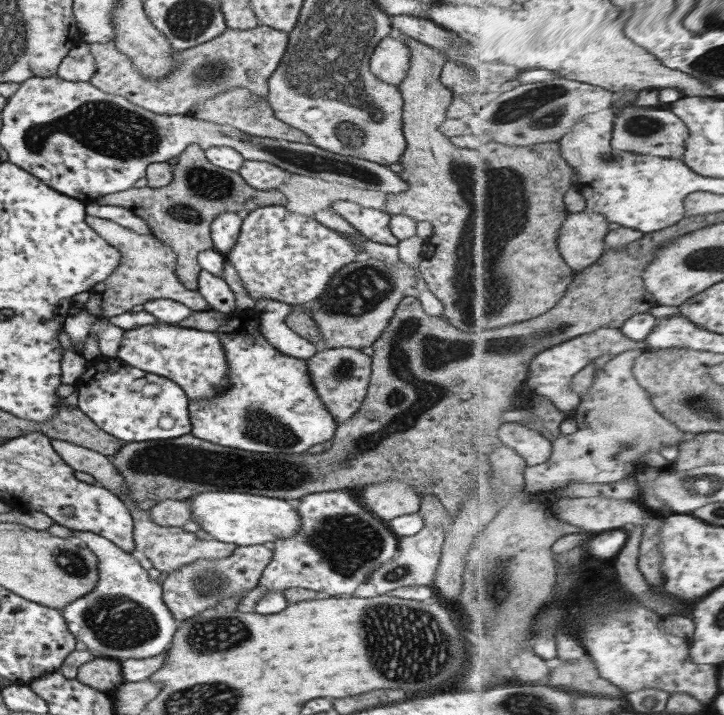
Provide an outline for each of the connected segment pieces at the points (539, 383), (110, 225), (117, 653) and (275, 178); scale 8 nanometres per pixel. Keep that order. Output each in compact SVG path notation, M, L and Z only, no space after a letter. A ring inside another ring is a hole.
M599 328L590 333L575 335L571 340L545 349L535 356L530 366L526 387L546 395L555 403L559 411L573 412L573 408L577 410L580 405L580 400L573 391L573 378L576 374L579 374L585 366L589 365L589 362L593 362L594 358L602 354L609 353L616 357L627 350L643 350L645 345L647 342L631 340L623 334L623 328Z
M85 215L84 221L95 234L119 252L120 258L118 266L107 278L88 290L89 297L83 305L71 306L68 316L87 312L95 317L113 317L129 312L133 306L155 298L167 298L179 302L193 311L205 311L208 308L204 298L196 290L189 290L179 282L175 275L175 253L163 241L152 234L137 233L132 228L121 226L109 219Z
M75 530L71 531L71 536L74 541L84 542L85 546L95 554L99 577L96 578L95 587L89 593L73 600L61 610L61 617L68 632L82 642L87 647L87 651L91 654L97 652L99 657L122 661L154 657L166 652L179 622L172 620L170 612L163 605L162 585L147 576L146 570L131 556L131 553L121 550L106 538Z
M245 161L236 171L243 180L254 190L274 190L285 182L290 173L269 162Z

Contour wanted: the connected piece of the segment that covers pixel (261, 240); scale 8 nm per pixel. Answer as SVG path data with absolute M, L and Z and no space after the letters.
M263 206L247 213L241 221L239 234L235 239L235 245L231 246L225 254L225 261L231 264L239 281L243 283L243 289L249 297L255 299L273 299L285 304L305 306L309 301L315 300L327 289L327 283L331 276L341 266L347 266L359 254L361 250L349 242L343 234L329 230L327 226L319 224L317 220L287 211L284 206Z

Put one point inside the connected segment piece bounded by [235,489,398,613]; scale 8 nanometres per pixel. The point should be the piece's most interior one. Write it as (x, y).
(338, 544)

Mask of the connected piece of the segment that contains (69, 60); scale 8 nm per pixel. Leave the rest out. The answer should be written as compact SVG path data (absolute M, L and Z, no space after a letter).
M80 42L67 51L59 62L55 75L69 82L88 82L94 72L93 55L87 43Z

